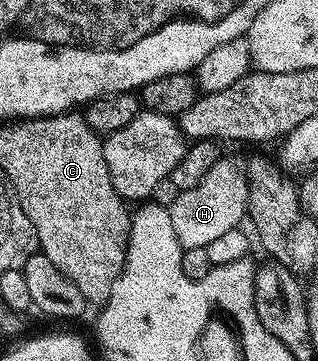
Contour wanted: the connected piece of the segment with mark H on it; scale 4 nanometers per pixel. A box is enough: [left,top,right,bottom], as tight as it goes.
[169,157,247,251]

